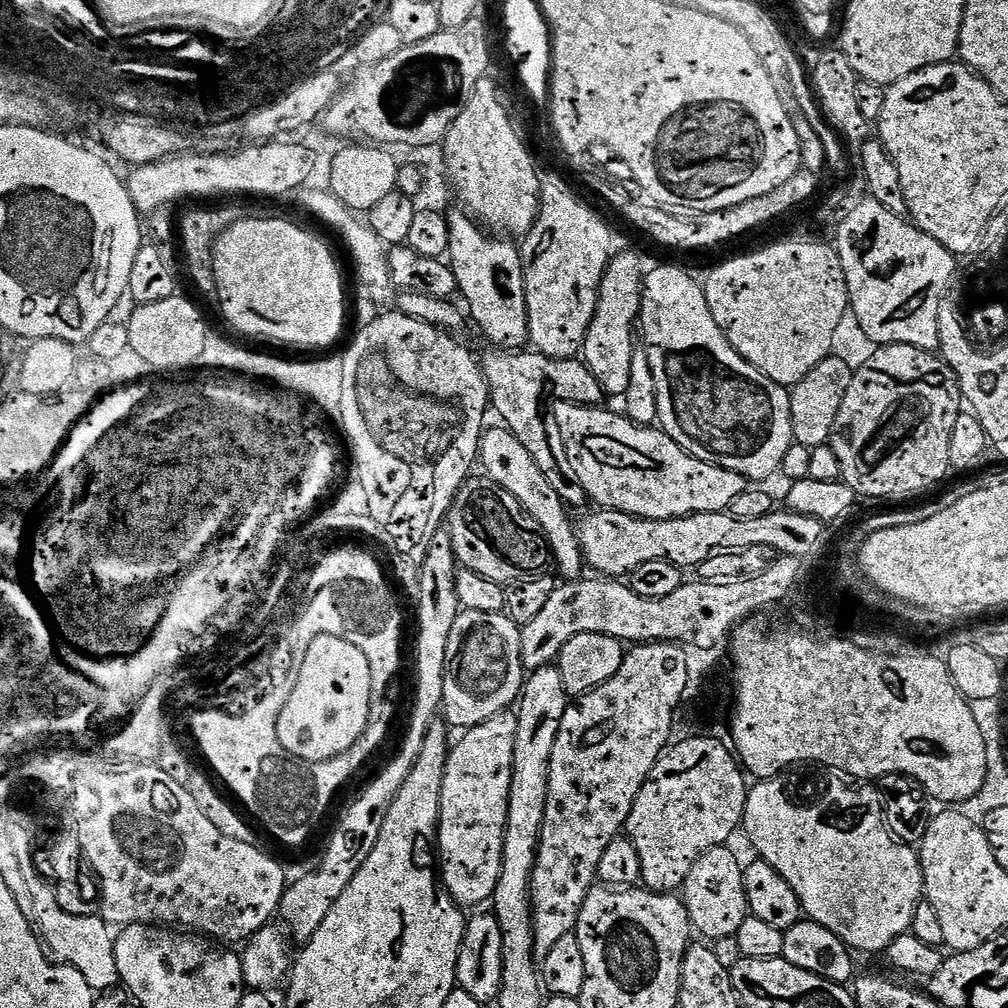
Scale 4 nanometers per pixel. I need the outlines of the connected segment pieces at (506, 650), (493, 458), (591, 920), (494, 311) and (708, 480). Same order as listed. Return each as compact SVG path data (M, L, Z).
M480 613L480 618L474 618L474 624L488 624L488 644L476 644L478 652L488 646L488 662L476 662L472 660L474 654L470 654L474 648L474 642L482 642L482 634L474 634L470 642L466 645L464 656L451 656L448 672L452 678L462 678L462 684L445 684L445 694L447 699L442 705L442 716L449 729L467 730L476 728L482 722L494 718L498 714L509 711L519 701L526 679L526 669L524 666L524 650L522 648L521 625L515 624L507 614L500 613Z
M489 427L480 438L478 460L481 465L484 463L484 468L488 471L485 472L487 479L510 490L510 494L514 494L514 498L518 498L521 506L538 521L548 538L548 545L552 548L555 567L557 569L560 567L560 572L564 575L563 579L565 581L581 579L586 572L586 561L584 551L580 548L580 533L577 525L574 520L572 524L571 518L568 517L569 505L560 497L554 485L548 481L546 474L542 474L530 450L526 450L526 446L522 446L522 442L518 442L516 435L509 432L507 428Z
M596 886L593 887L591 894L582 906L574 933L578 938L578 946L582 946L582 958L606 960L604 958L606 936L612 930L612 926L618 924L620 920L634 920L634 922L640 922L642 926L646 926L646 930L660 942L658 944L660 960L684 960L684 956L688 953L694 940L692 920L689 918L683 899L679 895L649 892L643 886L619 890L607 886Z
M463 211L460 212L451 213L448 216L448 225L450 226L450 250L448 251L448 256L456 273L456 286L459 295L461 297L464 295L465 301L463 300L463 303L466 308L466 303L468 303L469 309L467 308L467 311L470 313L470 320L473 320L484 331L485 338L492 343L489 345L500 350L523 349L529 343L530 335L528 332L528 291L524 281L526 261L521 249L517 245L515 248L512 245L515 243L508 238L487 240L484 237L486 235L485 229L473 223Z
M560 402L555 406L554 432L563 459L566 464L568 459L567 467L570 472L572 467L571 475L584 489L585 497L601 509L625 512L627 516L638 516L642 520L673 520L679 516L729 511L735 500L750 488L750 482L742 474L694 458L659 427L636 424L627 415L620 413L619 416L616 412L607 412L604 408L596 408L600 406L589 406L584 402Z

